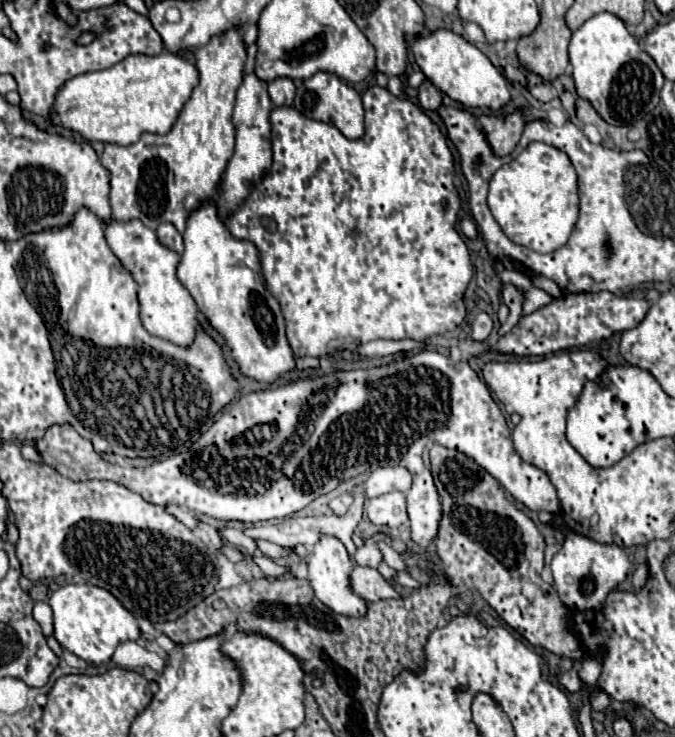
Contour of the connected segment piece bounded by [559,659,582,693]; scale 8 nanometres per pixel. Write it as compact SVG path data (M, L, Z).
M581 659L574 660L572 669L559 676L559 682L564 686L565 690L569 691L570 693L579 692L581 689L581 680L577 676L581 665Z

